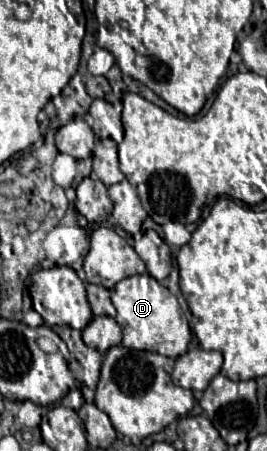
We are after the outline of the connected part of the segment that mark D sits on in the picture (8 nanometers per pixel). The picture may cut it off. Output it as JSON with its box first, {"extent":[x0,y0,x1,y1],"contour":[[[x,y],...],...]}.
{"extent":[111,273,191,357],"contour":[[[149,273],[133,275],[119,281],[111,289],[111,301],[117,309],[115,321],[123,329],[123,345],[129,349],[153,351],[165,357],[179,357],[187,351],[191,341],[191,329],[187,319],[181,315],[177,297]]]}

